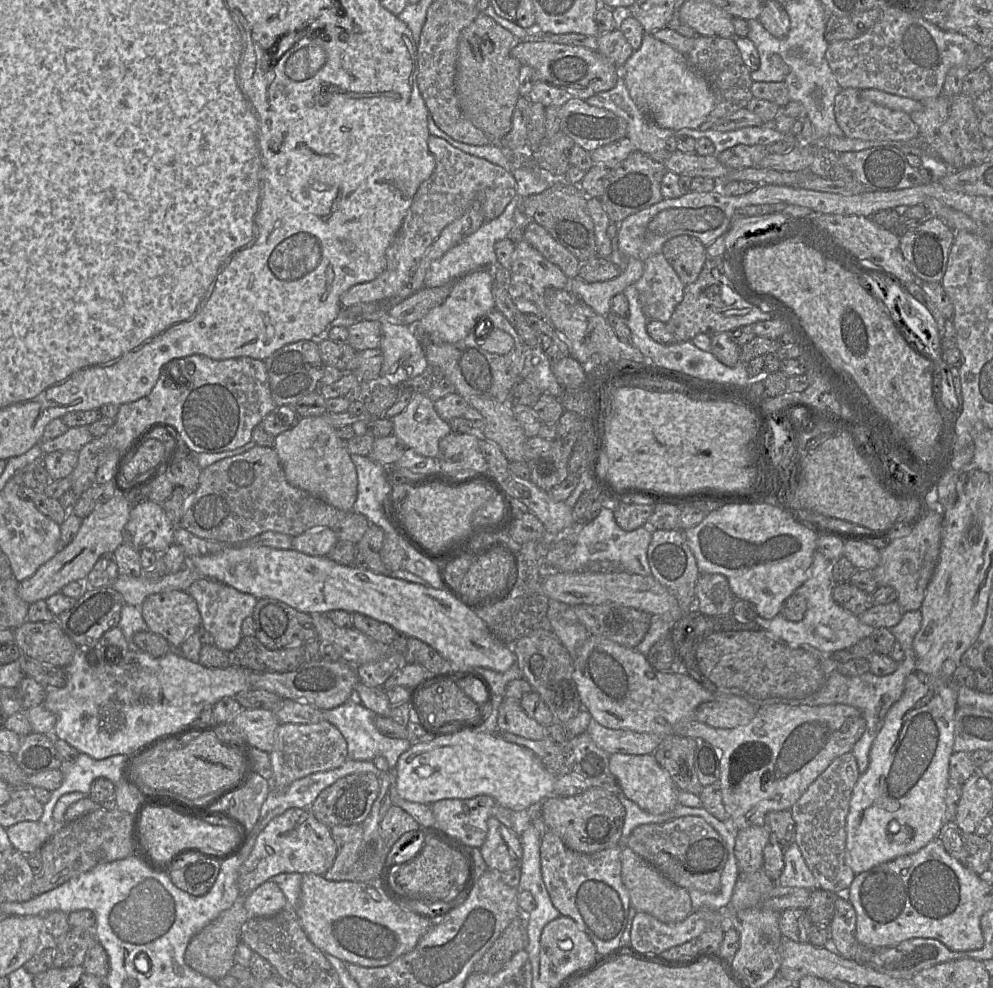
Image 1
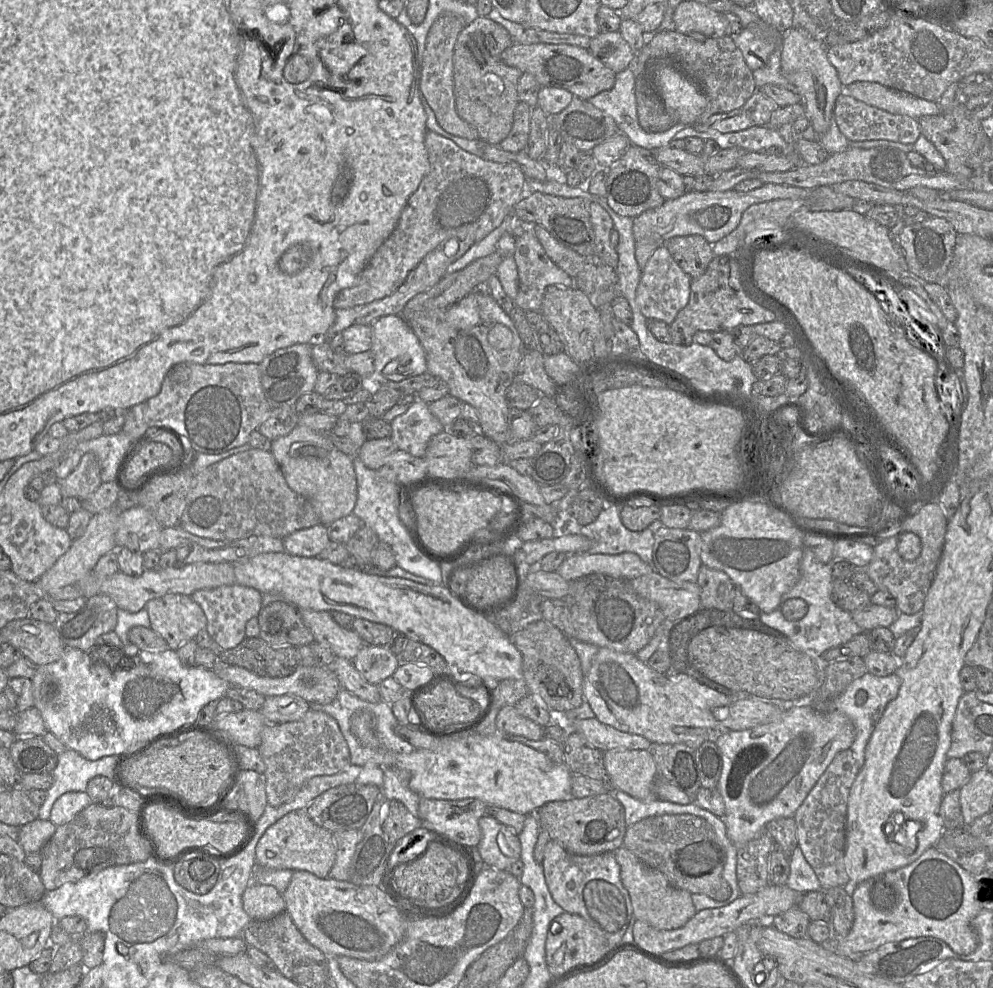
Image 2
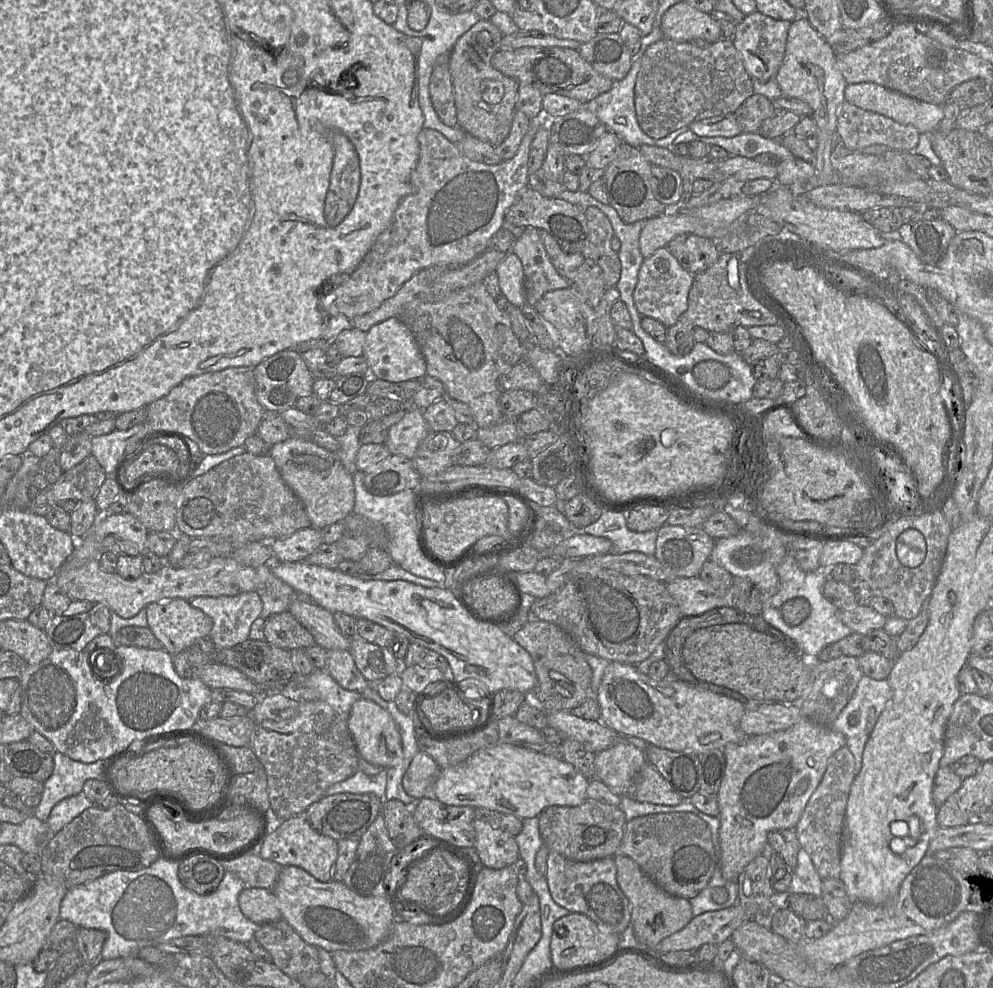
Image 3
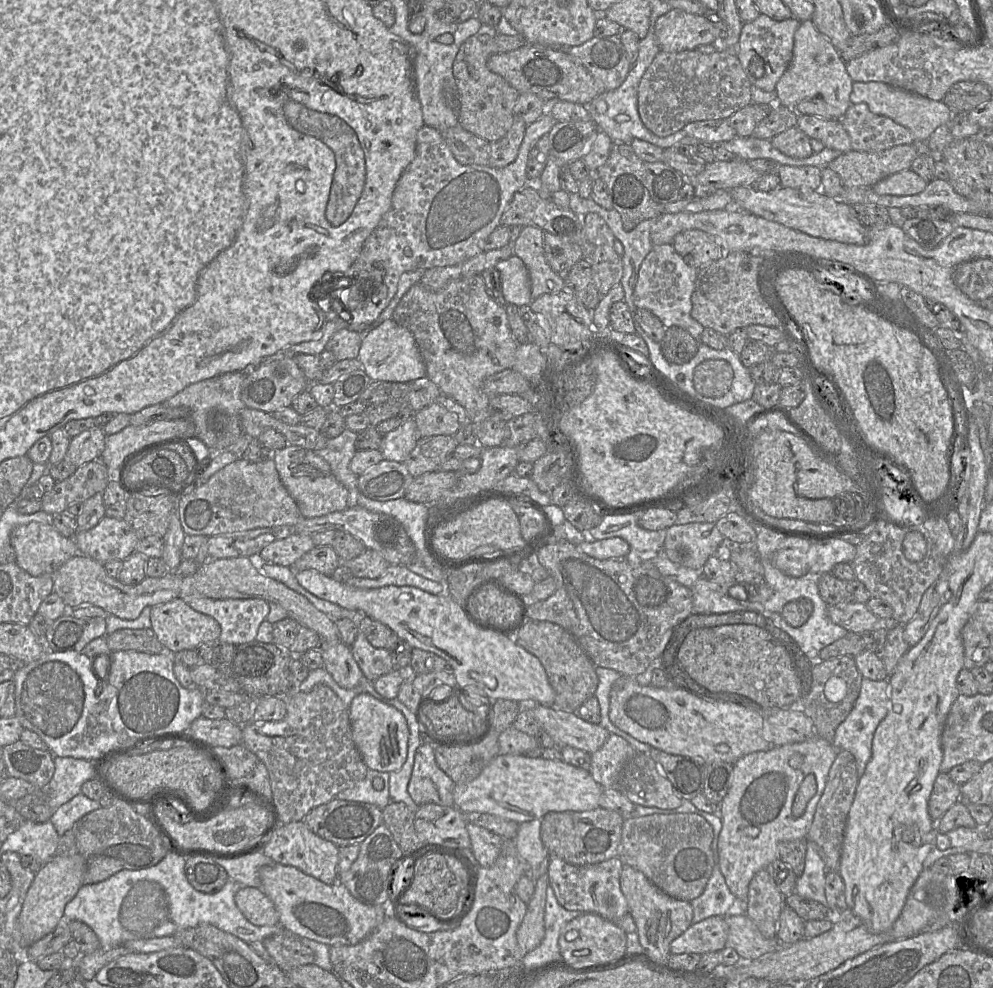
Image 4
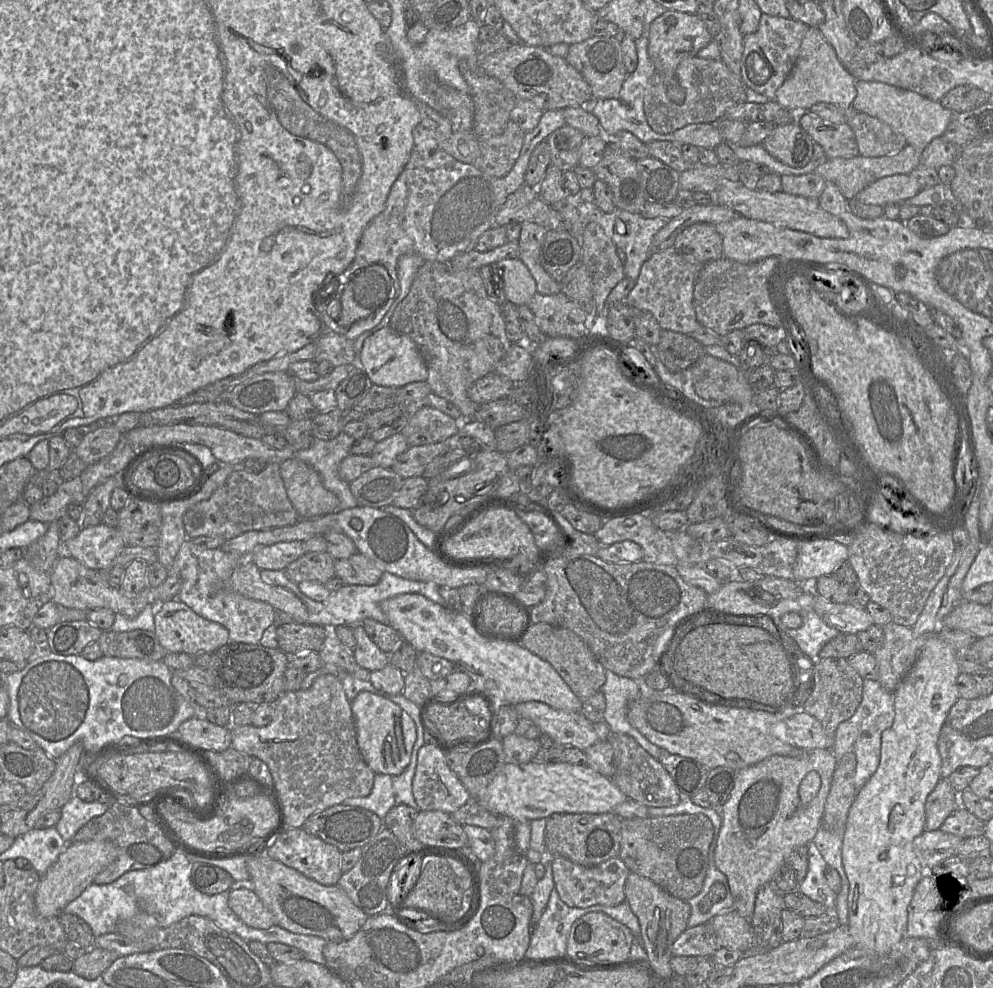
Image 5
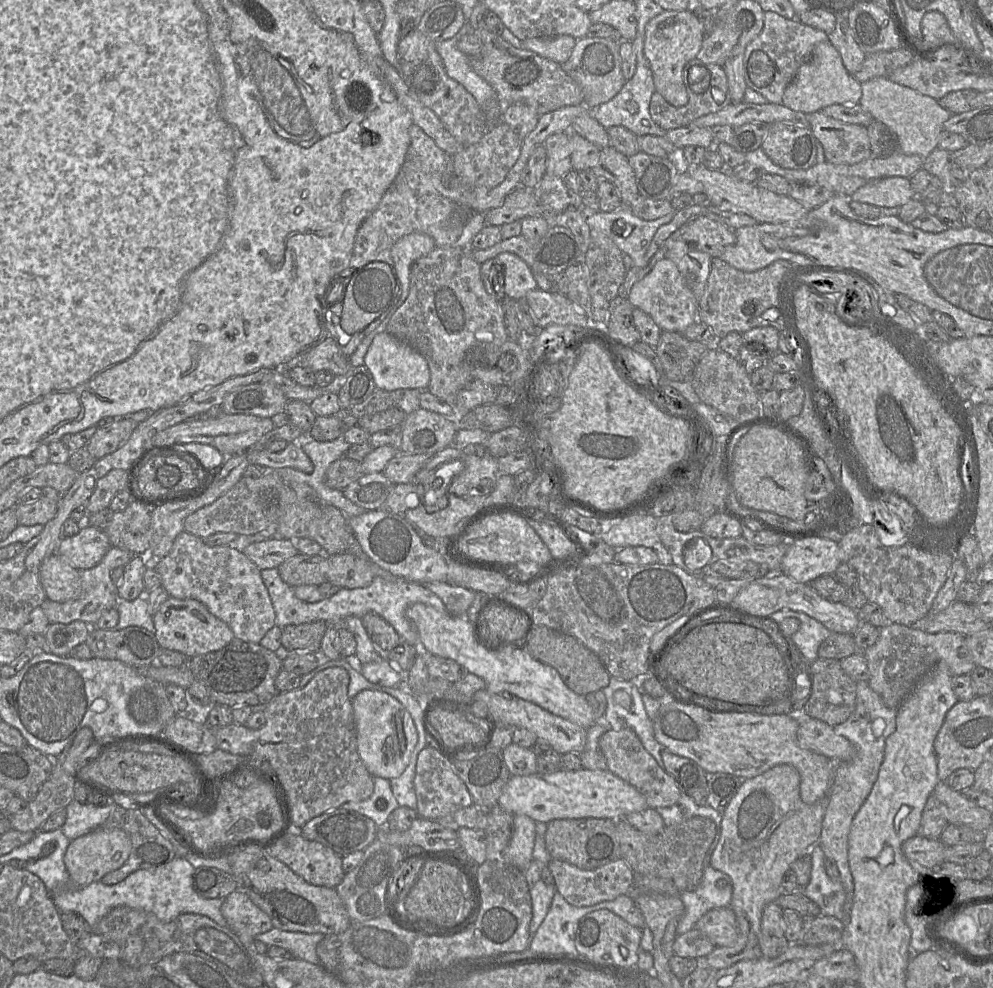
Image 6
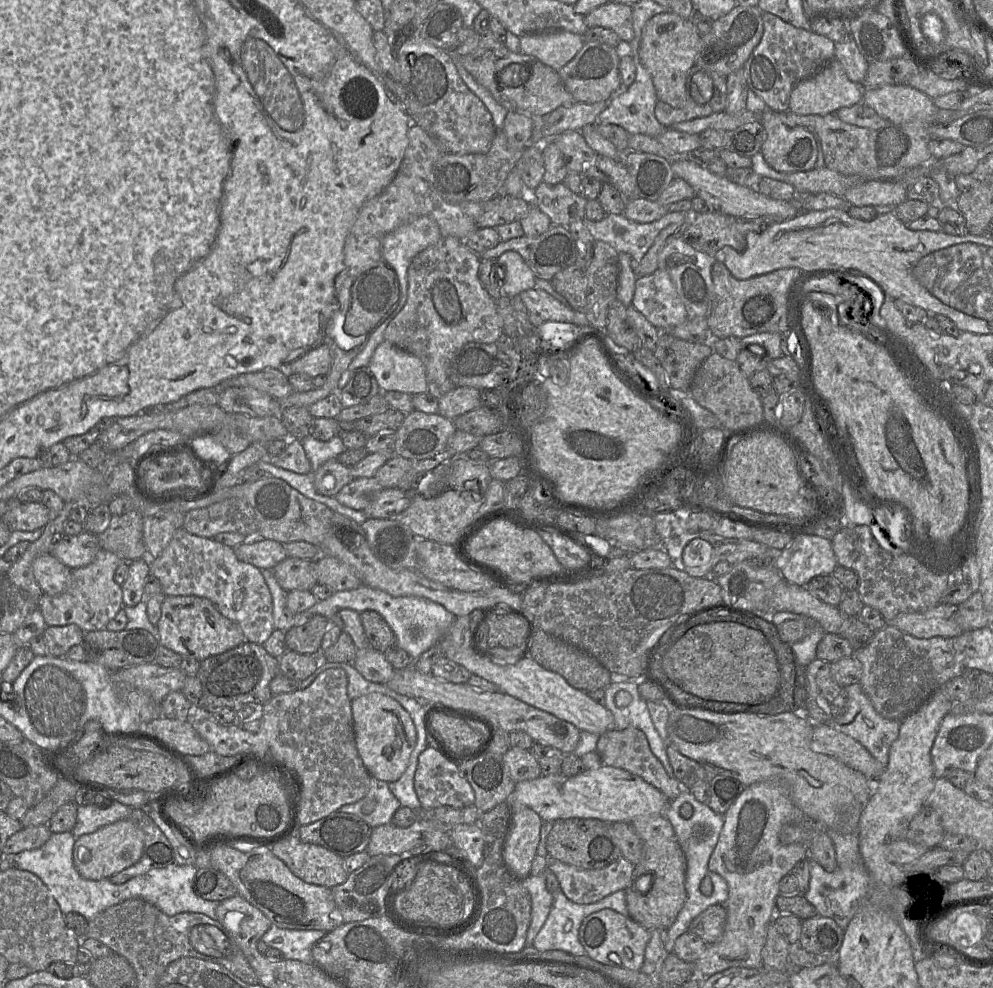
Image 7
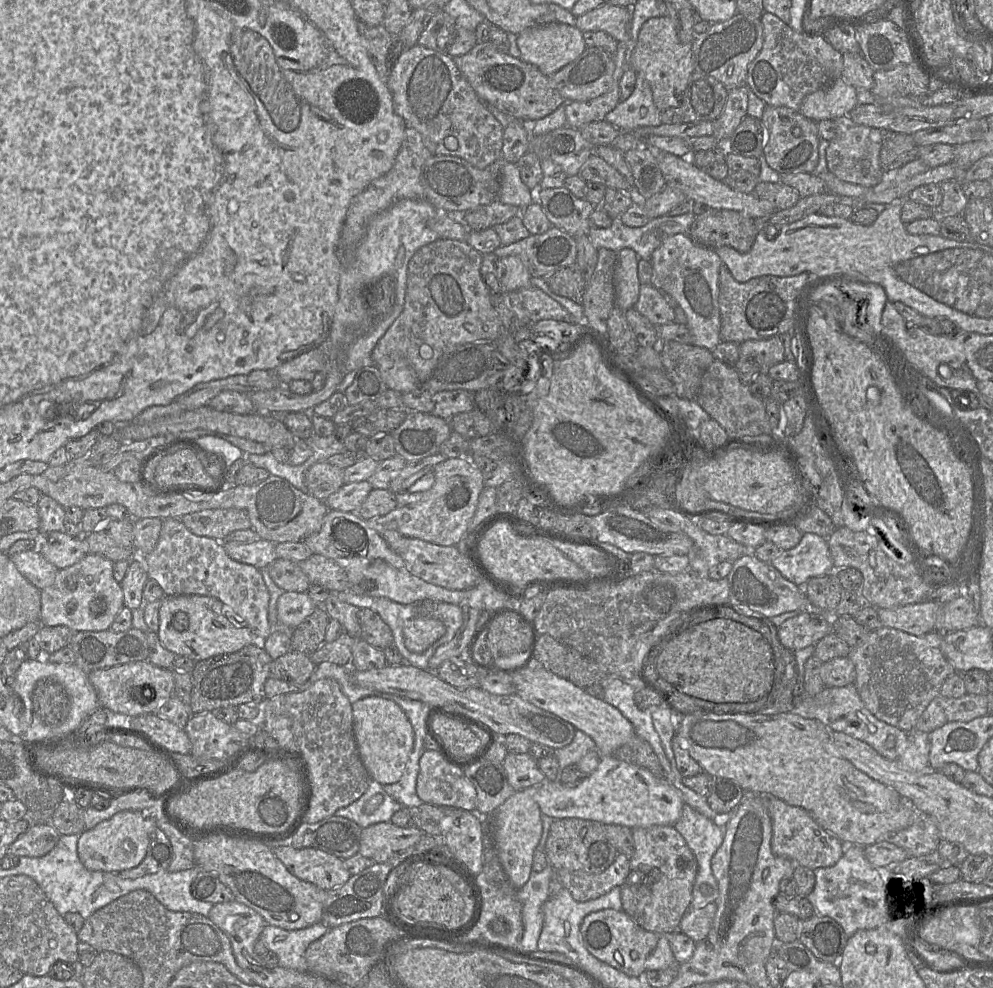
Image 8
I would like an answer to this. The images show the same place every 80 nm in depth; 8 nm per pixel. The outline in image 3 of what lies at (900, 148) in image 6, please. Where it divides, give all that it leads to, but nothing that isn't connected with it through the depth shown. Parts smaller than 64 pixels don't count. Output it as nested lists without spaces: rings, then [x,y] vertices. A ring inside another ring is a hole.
[[[872,82],[848,84],[844,97],[846,101],[864,110],[884,115],[900,124],[912,125],[920,134],[930,135],[937,130],[944,117],[942,105],[924,102]]]

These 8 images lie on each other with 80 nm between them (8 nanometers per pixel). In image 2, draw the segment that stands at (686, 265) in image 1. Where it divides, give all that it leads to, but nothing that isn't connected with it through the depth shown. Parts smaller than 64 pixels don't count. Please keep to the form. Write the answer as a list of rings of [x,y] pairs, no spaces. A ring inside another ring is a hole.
[[[700,235],[672,237],[664,245],[679,267],[691,278],[701,276],[715,257],[712,244]]]

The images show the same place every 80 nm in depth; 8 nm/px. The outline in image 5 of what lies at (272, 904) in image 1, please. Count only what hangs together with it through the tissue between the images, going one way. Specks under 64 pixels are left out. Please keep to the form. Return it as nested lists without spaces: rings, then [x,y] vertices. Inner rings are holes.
[[[248,883],[239,889],[231,888],[228,905],[246,925],[252,928],[268,929],[275,925],[273,913],[250,889]]]

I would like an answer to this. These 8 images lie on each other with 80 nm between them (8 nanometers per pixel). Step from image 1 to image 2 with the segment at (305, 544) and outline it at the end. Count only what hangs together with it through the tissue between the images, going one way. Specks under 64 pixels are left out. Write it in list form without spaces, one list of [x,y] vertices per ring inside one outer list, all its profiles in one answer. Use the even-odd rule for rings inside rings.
[[[323,524],[296,531],[282,540],[285,552],[301,557],[318,557],[330,542]]]

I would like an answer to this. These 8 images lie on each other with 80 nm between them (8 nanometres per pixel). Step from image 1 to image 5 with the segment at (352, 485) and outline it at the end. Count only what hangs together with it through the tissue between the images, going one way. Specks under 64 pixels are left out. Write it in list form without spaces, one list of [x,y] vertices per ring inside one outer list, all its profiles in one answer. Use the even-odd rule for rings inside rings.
[[[301,459],[285,460],[280,464],[280,473],[299,519],[341,510],[339,498],[324,487],[319,473]]]

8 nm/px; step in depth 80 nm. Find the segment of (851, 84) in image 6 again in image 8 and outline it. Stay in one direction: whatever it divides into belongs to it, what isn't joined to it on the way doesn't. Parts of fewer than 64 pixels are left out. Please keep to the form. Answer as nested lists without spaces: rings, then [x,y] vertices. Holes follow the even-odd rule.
[[[841,78],[835,80],[828,87],[808,94],[799,108],[799,112],[815,121],[834,120],[848,115],[857,105],[857,89]]]

